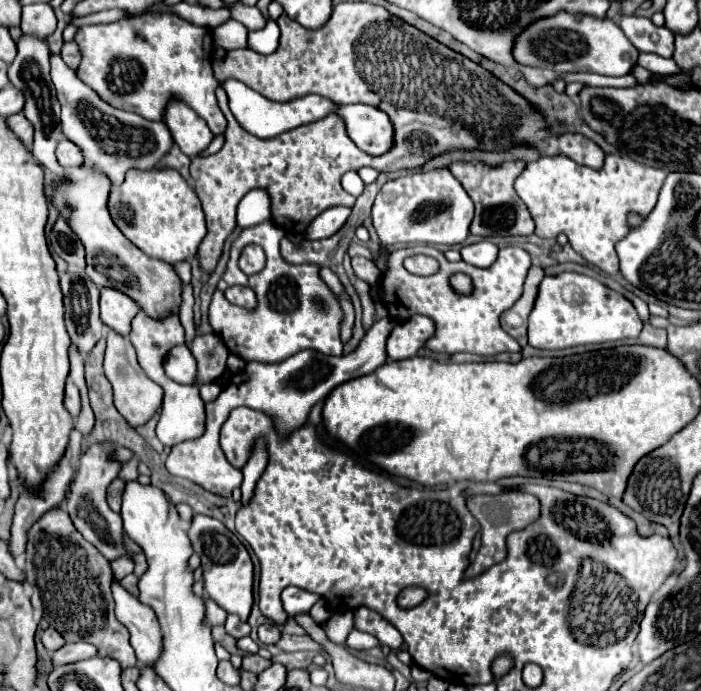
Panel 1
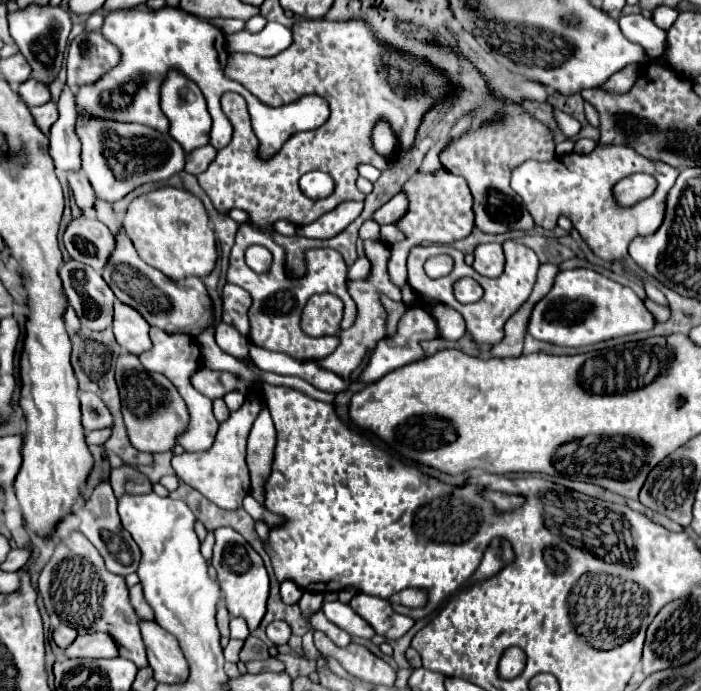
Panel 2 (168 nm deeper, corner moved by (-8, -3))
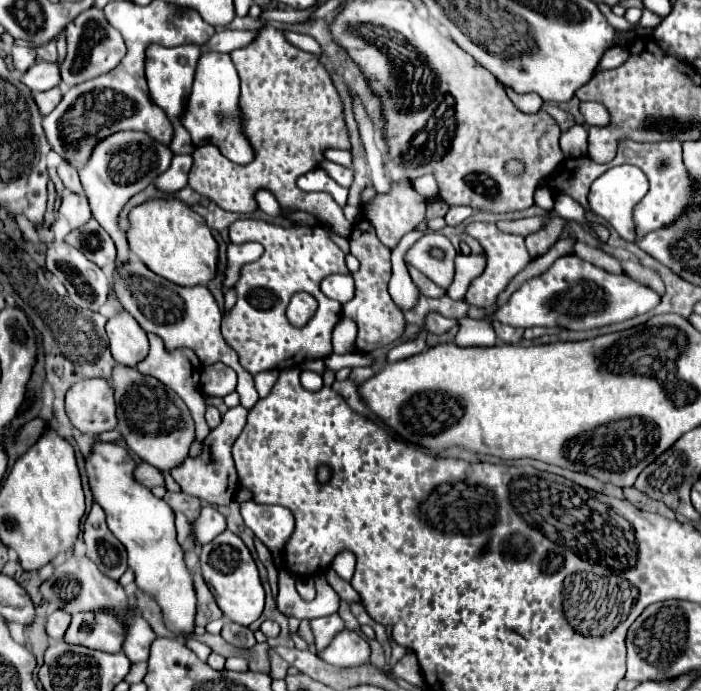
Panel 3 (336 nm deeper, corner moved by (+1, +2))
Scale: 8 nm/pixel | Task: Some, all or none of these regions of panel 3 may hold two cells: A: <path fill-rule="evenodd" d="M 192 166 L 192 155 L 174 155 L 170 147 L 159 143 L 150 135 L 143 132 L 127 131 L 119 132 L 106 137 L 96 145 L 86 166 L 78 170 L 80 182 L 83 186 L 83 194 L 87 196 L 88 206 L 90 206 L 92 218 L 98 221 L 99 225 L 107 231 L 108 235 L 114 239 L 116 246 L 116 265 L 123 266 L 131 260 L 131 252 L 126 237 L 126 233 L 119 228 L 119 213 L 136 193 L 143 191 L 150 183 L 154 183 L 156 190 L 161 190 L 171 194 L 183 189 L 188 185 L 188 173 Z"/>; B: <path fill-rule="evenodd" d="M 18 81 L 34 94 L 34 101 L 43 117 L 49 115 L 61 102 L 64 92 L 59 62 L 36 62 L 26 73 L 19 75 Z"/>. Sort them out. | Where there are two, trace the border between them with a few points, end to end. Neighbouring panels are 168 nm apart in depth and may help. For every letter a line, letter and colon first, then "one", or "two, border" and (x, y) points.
A: two, border (174, 155), (170, 160), (168, 168), (154, 182)
B: two, border (60, 86), (55, 85), (46, 90), (33, 93)

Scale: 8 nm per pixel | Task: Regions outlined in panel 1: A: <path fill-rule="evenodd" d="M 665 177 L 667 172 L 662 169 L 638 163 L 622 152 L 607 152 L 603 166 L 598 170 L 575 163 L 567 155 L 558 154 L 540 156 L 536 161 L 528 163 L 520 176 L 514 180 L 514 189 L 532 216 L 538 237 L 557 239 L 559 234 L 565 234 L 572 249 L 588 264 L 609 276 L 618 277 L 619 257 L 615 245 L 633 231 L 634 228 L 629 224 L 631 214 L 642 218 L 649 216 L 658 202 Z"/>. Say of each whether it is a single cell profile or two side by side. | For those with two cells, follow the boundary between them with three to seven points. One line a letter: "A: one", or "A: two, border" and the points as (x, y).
A: one

